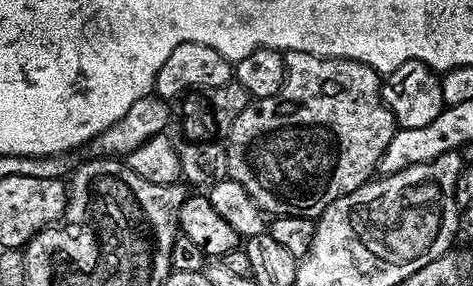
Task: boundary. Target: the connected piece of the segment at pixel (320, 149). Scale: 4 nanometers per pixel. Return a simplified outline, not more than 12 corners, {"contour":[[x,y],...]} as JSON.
{"contour":[[285,54],[223,142],[266,215],[312,220],[399,129],[382,75]]}

